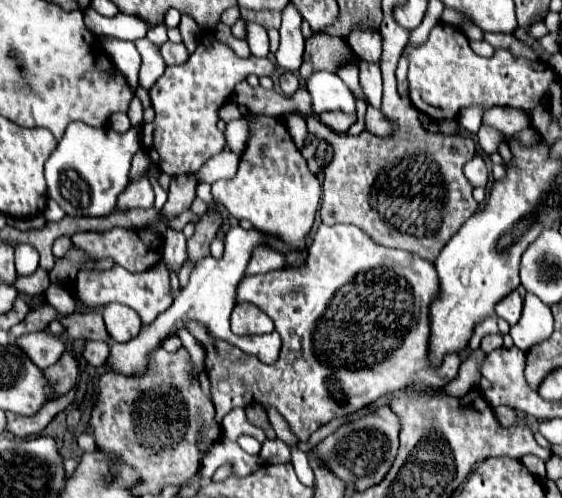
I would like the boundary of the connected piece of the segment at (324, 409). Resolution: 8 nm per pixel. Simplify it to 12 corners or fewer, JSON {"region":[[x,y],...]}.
{"region":[[320,225],[308,257],[244,277],[274,365],[206,349],[218,423],[274,405],[302,443],[426,367],[430,261]]}

